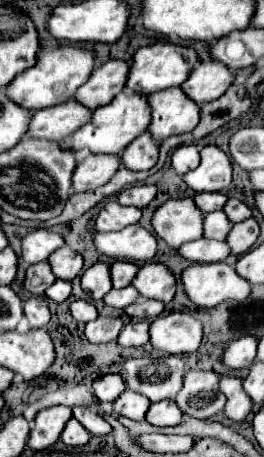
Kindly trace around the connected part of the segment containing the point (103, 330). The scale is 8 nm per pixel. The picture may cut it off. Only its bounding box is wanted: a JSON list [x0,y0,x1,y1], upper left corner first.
[85,316,123,344]

